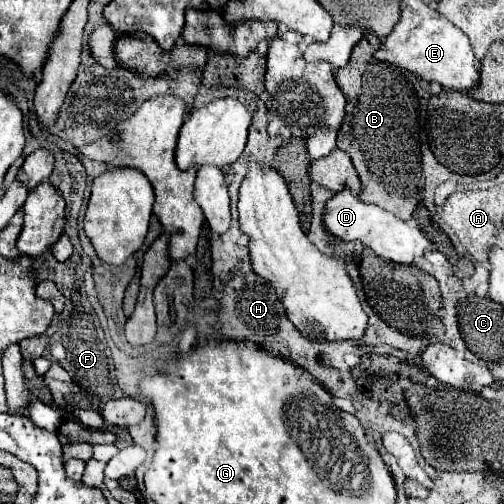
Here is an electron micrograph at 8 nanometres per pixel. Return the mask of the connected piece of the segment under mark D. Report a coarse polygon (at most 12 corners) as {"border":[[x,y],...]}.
{"border":[[332,195],[322,223],[340,241],[362,241],[386,261],[412,265],[432,243],[418,227]]}

